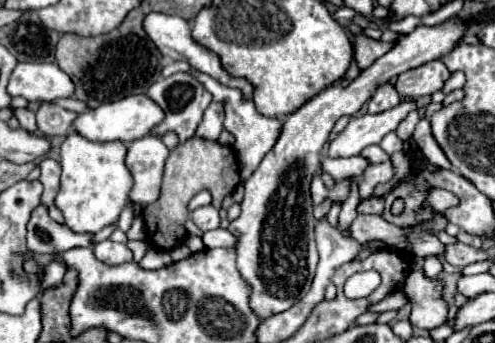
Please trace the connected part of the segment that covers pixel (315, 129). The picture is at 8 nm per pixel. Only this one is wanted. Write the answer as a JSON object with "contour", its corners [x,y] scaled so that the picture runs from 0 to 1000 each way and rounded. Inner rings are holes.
{"contour":[[[907,55],[879,79],[842,79],[834,96],[822,102],[774,85],[770,114],[802,114],[802,137],[762,172],[745,201],[733,201],[725,224],[717,224],[705,248],[673,242],[669,254],[640,271],[640,283],[628,283],[596,329],[576,341],[560,417],[531,458],[523,487],[495,534],[495,580],[487,592],[483,638],[467,644],[463,656],[463,673],[471,685],[483,685],[479,778],[491,813],[499,813],[511,837],[507,901],[527,930],[580,907],[620,854],[620,837],[628,837],[628,802],[636,802],[640,767],[640,726],[632,685],[636,638],[624,534],[636,493],[644,487],[644,446],[661,417],[681,347],[693,335],[717,335],[770,248],[794,236],[810,213],[903,160],[943,85],[947,79],[935,61],[919,55]],[[572,510],[580,510],[576,563],[560,563],[572,534]]]}

